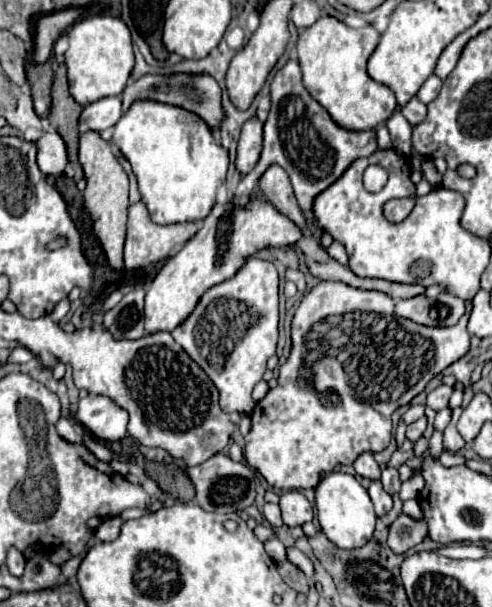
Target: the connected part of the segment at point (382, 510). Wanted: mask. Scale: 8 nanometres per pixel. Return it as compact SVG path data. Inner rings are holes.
M373 481L373 483L371 483L371 487L369 487L369 497L371 497L373 505L375 505L375 513L377 513L377 517L383 517L383 515L387 515L387 513L391 511L391 507L393 507L393 499L391 499L389 493L383 491L381 481Z

